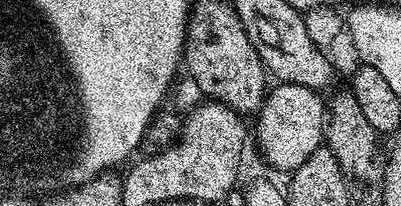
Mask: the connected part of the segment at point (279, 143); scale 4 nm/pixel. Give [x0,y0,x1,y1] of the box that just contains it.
[255,84,327,172]

